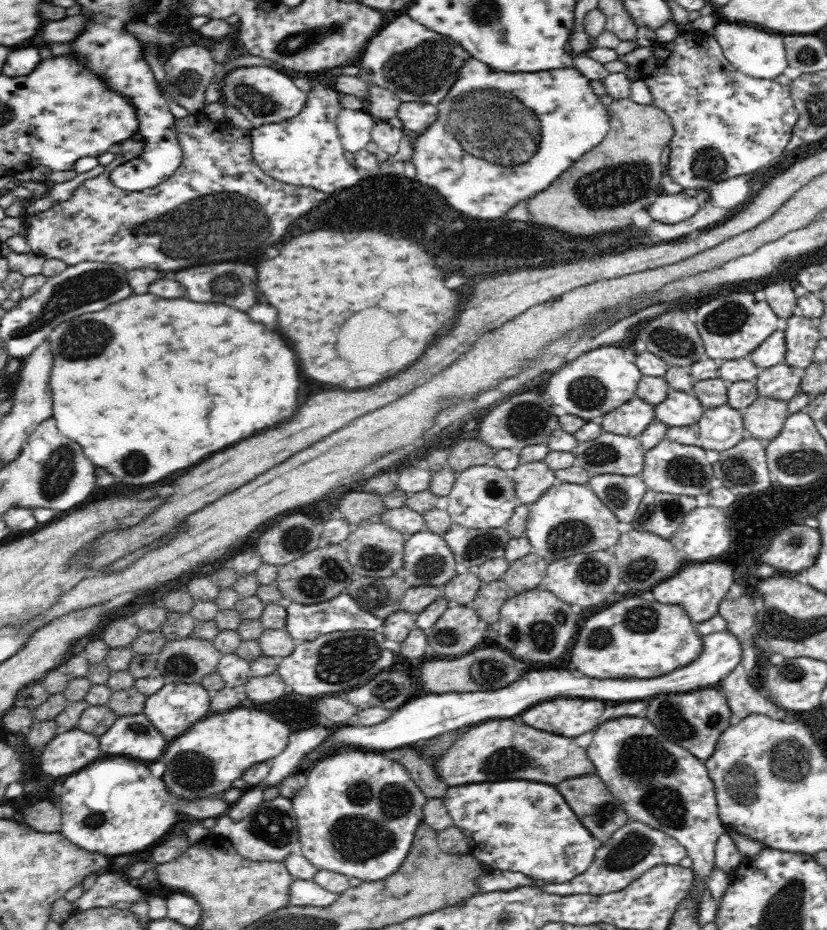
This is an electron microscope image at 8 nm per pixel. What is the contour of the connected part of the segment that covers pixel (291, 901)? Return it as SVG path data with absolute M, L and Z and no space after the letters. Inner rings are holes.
M294 879L288 888L286 906L328 906L338 898L336 893L328 892L312 880Z

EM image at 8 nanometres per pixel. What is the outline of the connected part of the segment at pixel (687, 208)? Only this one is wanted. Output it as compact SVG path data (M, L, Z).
M687 192L673 195L662 193L657 196L656 202L650 208L652 218L664 224L678 224L698 212L703 200L700 202L696 198Z

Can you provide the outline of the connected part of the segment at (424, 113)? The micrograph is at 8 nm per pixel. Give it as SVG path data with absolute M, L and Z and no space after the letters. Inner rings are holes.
M403 102L398 110L398 119L414 135L423 133L428 127L436 124L438 108L425 102Z

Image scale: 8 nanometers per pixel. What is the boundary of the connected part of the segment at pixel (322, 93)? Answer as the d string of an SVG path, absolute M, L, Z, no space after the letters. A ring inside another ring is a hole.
M319 73L307 76L311 88L306 92L303 110L293 118L262 125L251 131L251 147L256 164L268 176L286 184L312 187L332 194L340 188L358 184L362 173L344 157L344 147L337 131L337 117L343 110L340 93Z

